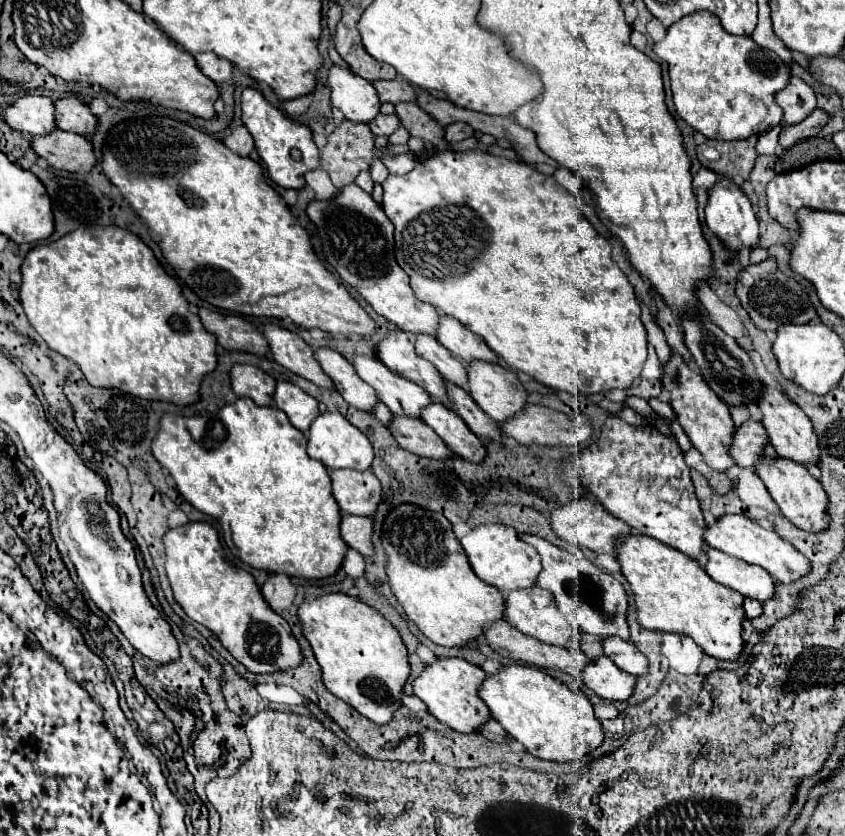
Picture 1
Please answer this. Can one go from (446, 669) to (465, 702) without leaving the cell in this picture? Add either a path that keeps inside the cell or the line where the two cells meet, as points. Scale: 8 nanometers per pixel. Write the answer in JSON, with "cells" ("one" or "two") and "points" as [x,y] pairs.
{"cells":"one","points":[[450,688]]}

